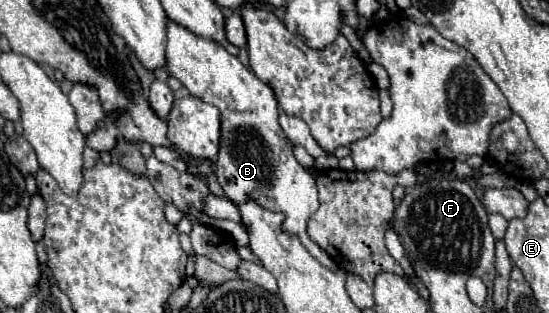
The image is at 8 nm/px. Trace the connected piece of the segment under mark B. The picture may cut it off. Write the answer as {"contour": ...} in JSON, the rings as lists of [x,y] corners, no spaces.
{"contour":[[[175,22],[167,24],[167,72],[195,98],[213,104],[221,112],[221,144],[215,176],[225,196],[235,204],[245,204],[251,198],[267,210],[283,212],[283,230],[295,234],[323,266],[337,270],[337,264],[307,236],[307,220],[319,208],[315,174],[295,160],[291,142],[277,122],[279,108],[271,86],[261,82],[221,44],[201,38]]]}

